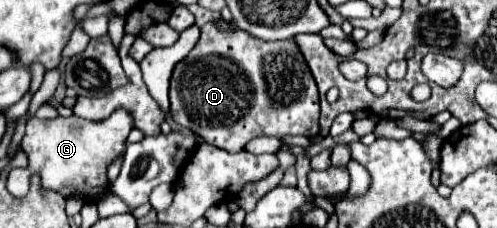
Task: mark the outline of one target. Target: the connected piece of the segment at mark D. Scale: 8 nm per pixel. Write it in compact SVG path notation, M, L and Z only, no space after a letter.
M214 23L202 27L202 37L196 47L180 61L172 73L170 81L170 111L178 125L190 129L194 135L202 137L206 143L236 153L246 147L246 143L258 135L272 135L284 139L286 135L304 135L308 139L318 135L318 89L314 77L298 51L298 45L288 41L262 41L246 35L246 31L234 27L222 31Z

